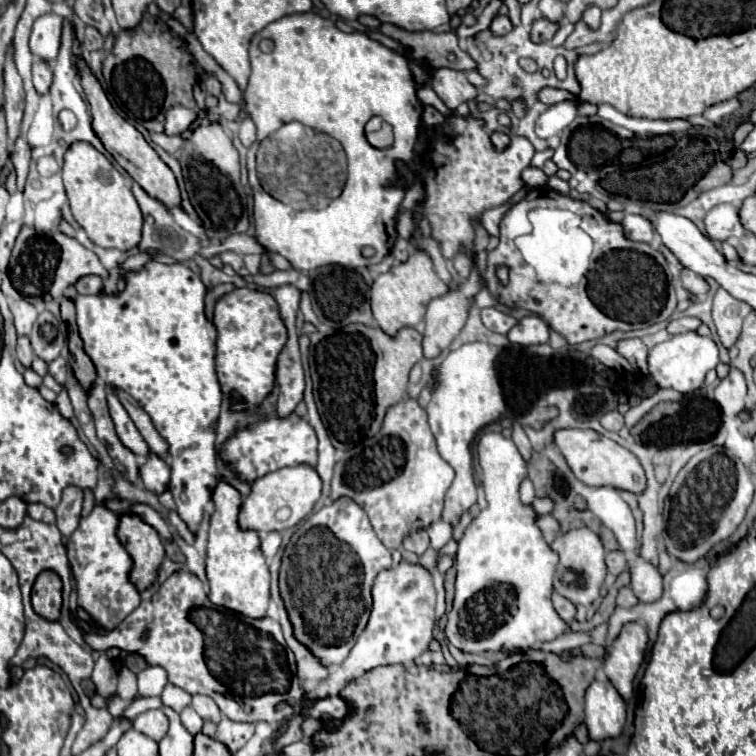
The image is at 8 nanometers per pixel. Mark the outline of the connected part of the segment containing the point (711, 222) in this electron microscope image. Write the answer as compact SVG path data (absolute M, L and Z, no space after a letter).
M723 203L713 207L705 217L707 235L711 239L725 241L727 237L741 237L745 233L741 219L739 219L739 207L733 203Z

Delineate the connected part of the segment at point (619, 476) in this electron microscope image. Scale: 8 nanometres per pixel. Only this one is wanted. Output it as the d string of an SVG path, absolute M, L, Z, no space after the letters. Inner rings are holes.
M559 429L553 435L553 443L565 457L573 475L585 485L611 485L615 489L625 489L631 493L641 493L645 489L645 473L639 459L629 449L617 445L601 433L593 429Z

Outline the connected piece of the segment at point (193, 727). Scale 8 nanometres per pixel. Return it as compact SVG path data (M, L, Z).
M185 707L181 711L181 721L183 721L183 725L187 727L187 731L191 735L197 735L201 731L201 727L203 727L203 719L193 711L193 707Z

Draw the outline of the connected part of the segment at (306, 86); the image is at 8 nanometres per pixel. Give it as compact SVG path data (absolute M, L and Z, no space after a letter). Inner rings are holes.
M293 13L285 15L273 23L269 23L265 29L261 29L253 39L249 47L249 59L251 59L251 75L247 89L243 93L245 111L253 119L257 127L257 141L263 141L265 137L273 135L281 125L289 121L299 121L311 129L317 129L321 133L327 133L335 137L349 161L347 169L347 183L343 187L343 193L333 199L325 209L315 211L295 211L293 207L287 207L285 203L271 197L263 187L259 185L259 179L249 179L249 185L253 187L255 195L255 207L253 207L253 219L255 219L255 239L271 253L279 253L295 269L307 269L313 271L321 265L337 263L343 267L363 267L379 263L393 247L397 239L395 219L399 213L401 199L405 191L395 185L395 161L401 159L405 163L411 163L413 148L421 127L421 113L423 105L415 95L415 79L409 71L409 61L393 51L381 45L379 41L373 41L365 33L343 33L335 27L333 21L319 17L317 13ZM257 35L263 39L273 39L275 49L271 53L263 53L257 47ZM379 115L383 121L391 123L395 129L395 145L387 149L375 149L367 143L363 127L373 117ZM363 247L373 247L375 253L371 257L363 257Z

